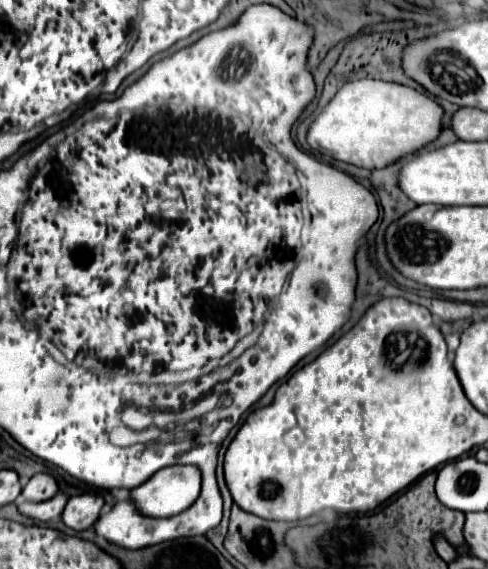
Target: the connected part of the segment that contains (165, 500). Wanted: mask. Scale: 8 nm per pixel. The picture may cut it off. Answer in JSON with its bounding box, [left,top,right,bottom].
[131,466,201,518]

